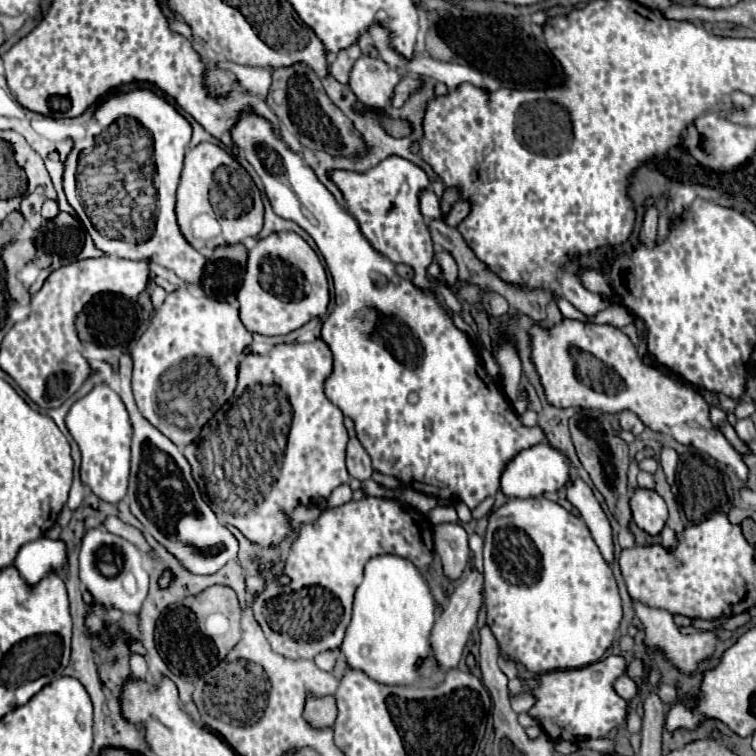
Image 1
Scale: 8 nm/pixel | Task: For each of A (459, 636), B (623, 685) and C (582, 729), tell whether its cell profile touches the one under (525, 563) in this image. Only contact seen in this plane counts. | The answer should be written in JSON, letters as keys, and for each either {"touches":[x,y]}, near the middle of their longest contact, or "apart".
{"A":{"touches":[483,581]},"B":"apart","C":{"touches":[573,668]}}

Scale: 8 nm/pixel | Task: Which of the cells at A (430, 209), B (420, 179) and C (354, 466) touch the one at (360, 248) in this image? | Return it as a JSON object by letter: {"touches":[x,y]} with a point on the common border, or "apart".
{"A":"apart","B":{"touches":[366,237]},"C":{"touches":[367,453]}}

